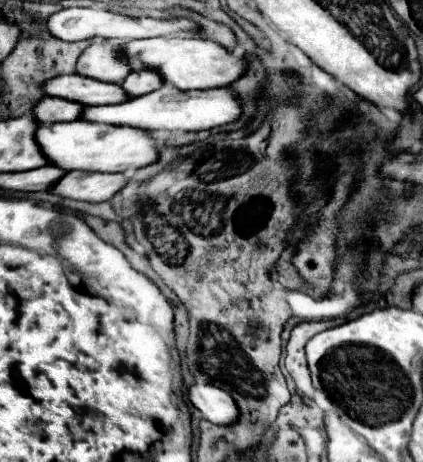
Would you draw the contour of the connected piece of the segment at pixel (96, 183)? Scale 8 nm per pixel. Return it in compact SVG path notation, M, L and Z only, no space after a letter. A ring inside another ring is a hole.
M66 172L50 192L60 198L84 200L84 202L104 202L110 200L118 190L122 190L122 174L102 174L102 172Z

